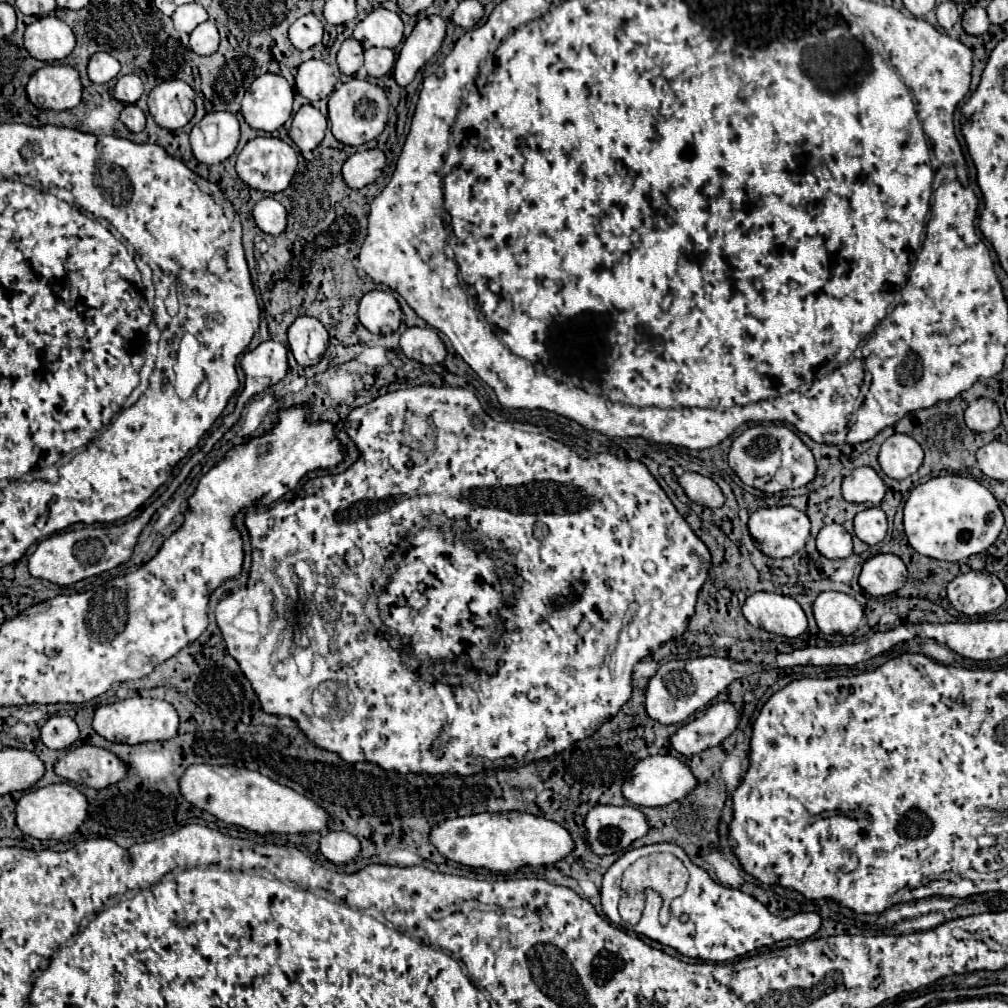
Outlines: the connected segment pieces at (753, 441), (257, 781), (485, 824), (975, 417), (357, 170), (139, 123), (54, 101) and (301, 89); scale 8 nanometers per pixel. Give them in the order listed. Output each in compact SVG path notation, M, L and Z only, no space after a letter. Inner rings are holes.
M756 424L746 428L732 442L728 464L746 486L754 486L768 494L802 488L816 476L816 462L810 448L784 424L772 424L772 426Z
M190 766L180 780L182 796L200 810L206 810L226 824L242 826L258 834L308 834L326 832L330 828L330 814L314 800L282 786L260 772L236 766Z
M486 812L452 818L438 824L430 832L430 840L448 860L470 868L488 868L496 872L510 872L528 864L554 864L574 852L574 840L564 826L524 812Z
M978 398L964 412L964 422L974 432L992 432L1000 426L1000 410L994 400Z
M368 148L368 150L360 150L352 154L344 162L342 176L350 188L360 190L366 184L372 184L382 174L384 166L386 166L384 152L378 148Z
M136 104L124 106L120 114L120 122L130 130L130 132L142 132L146 128L146 116Z
M44 66L36 70L26 84L28 100L46 110L70 110L80 104L82 84L72 66Z
M308 60L300 64L296 74L296 90L310 102L330 96L334 86L336 86L336 76L330 64L322 60Z

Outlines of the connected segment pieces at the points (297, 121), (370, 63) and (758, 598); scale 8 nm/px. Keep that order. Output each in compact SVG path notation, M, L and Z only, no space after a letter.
M304 104L292 120L290 138L300 150L314 150L326 132L326 118L312 104Z
M390 48L364 50L364 68L368 76L380 78L384 74L390 74L392 66L394 66L394 52Z
M752 594L746 600L742 612L752 626L786 638L796 638L808 628L808 620L800 604L782 594Z

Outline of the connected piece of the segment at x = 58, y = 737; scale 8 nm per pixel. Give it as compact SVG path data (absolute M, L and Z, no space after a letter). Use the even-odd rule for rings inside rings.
M52 716L42 726L40 738L48 748L64 750L78 740L78 726L70 716Z

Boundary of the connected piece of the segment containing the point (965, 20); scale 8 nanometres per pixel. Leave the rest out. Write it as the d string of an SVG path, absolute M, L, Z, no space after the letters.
M970 8L962 16L962 28L970 36L984 34L988 30L988 26L990 26L990 20L988 20L988 14L984 8Z

